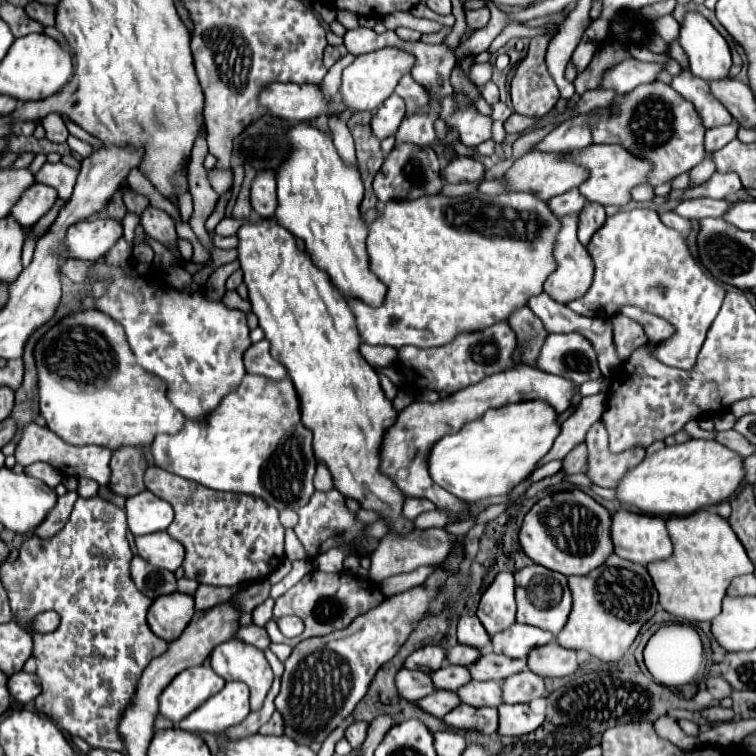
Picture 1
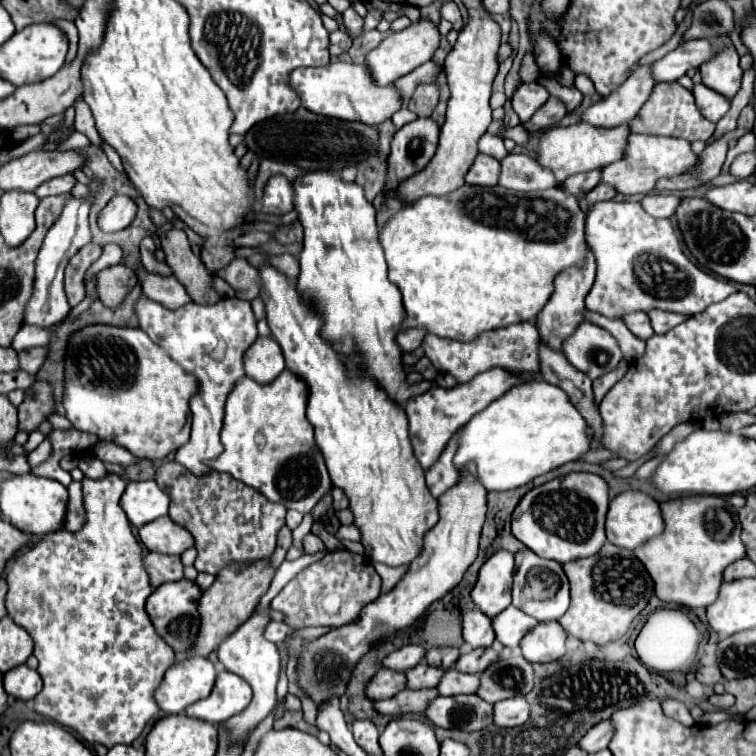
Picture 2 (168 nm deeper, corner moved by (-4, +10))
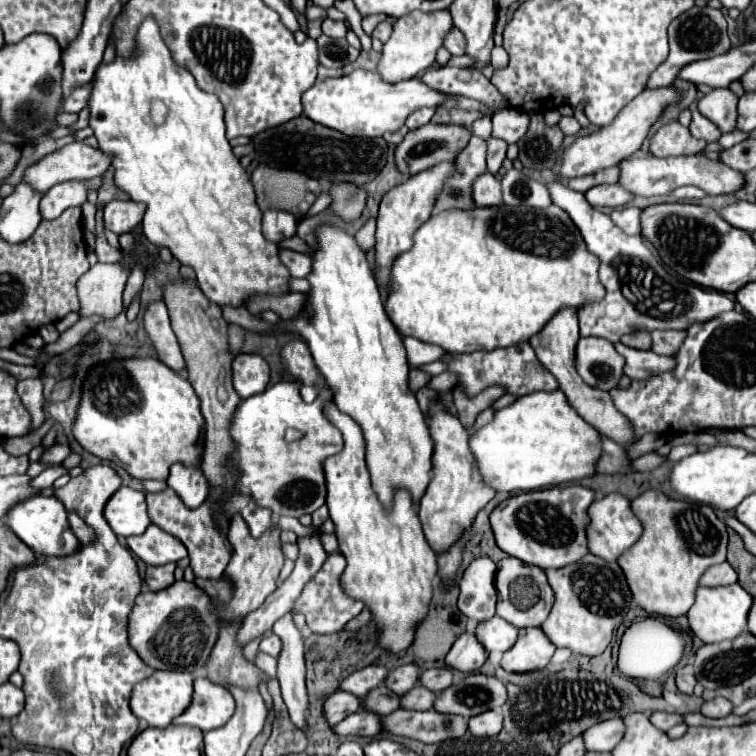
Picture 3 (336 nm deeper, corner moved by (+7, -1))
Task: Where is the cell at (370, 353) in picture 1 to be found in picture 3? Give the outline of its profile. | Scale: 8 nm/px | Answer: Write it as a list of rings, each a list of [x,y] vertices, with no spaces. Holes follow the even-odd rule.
[[[402,337],[402,343],[408,353],[410,367],[420,367],[420,365],[426,365],[432,361],[440,361],[446,355],[446,351],[442,347],[428,345],[428,343],[414,339],[414,337]]]

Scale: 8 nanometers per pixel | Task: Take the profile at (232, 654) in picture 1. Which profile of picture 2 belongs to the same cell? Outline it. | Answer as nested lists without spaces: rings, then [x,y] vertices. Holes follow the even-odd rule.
[[[255,612],[245,624],[241,624],[239,630],[235,630],[233,634],[229,634],[217,648],[217,658],[219,662],[225,666],[225,670],[241,676],[243,680],[247,680],[253,688],[253,700],[251,704],[241,712],[241,714],[235,714],[229,722],[223,722],[227,724],[227,728],[231,728],[231,736],[237,740],[241,736],[245,736],[247,732],[251,732],[275,706],[275,686],[277,686],[277,680],[279,680],[279,666],[281,666],[281,658],[279,658],[279,650],[273,642],[265,640],[263,638],[263,630],[269,622],[269,616],[267,612]]]

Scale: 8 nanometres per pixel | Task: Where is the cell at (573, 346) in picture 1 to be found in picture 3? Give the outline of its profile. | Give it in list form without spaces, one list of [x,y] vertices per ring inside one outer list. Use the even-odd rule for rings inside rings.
[[[584,337],[576,347],[576,369],[584,383],[588,383],[590,387],[610,391],[618,385],[624,373],[624,357],[608,339]]]

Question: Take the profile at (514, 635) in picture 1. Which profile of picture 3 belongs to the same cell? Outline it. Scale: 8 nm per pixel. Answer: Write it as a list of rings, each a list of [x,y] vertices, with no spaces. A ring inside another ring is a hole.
[[[496,615],[496,617],[488,619],[488,621],[478,623],[476,637],[484,645],[484,649],[486,649],[486,653],[490,657],[498,657],[516,643],[518,629]]]

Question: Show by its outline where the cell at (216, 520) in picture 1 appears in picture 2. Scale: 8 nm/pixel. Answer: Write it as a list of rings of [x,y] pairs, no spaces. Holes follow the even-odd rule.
[[[163,462],[155,470],[157,486],[169,494],[169,518],[187,528],[195,538],[195,568],[207,574],[219,574],[227,564],[249,564],[269,558],[277,544],[277,534],[285,526],[287,508],[267,500],[255,488],[231,478],[229,474],[209,472],[195,476],[177,462]]]

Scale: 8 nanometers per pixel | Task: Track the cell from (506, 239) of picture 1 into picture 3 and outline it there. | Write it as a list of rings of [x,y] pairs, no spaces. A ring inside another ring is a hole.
[[[500,205],[500,207],[476,207],[474,211],[444,211],[436,217],[430,217],[414,235],[414,247],[406,253],[402,253],[394,265],[392,265],[392,285],[390,285],[390,295],[386,301],[386,313],[390,321],[396,325],[396,329],[402,335],[416,337],[424,343],[434,343],[446,349],[448,353],[472,353],[472,351],[494,351],[498,347],[512,347],[522,341],[530,341],[532,335],[540,333],[542,327],[556,315],[560,309],[570,307],[578,311],[584,307],[584,303],[596,303],[604,299],[604,287],[598,279],[598,269],[600,269],[600,259],[592,255],[578,231],[578,227],[572,223],[566,211],[562,211],[556,205],[550,205],[548,209],[534,209],[528,205]]]

